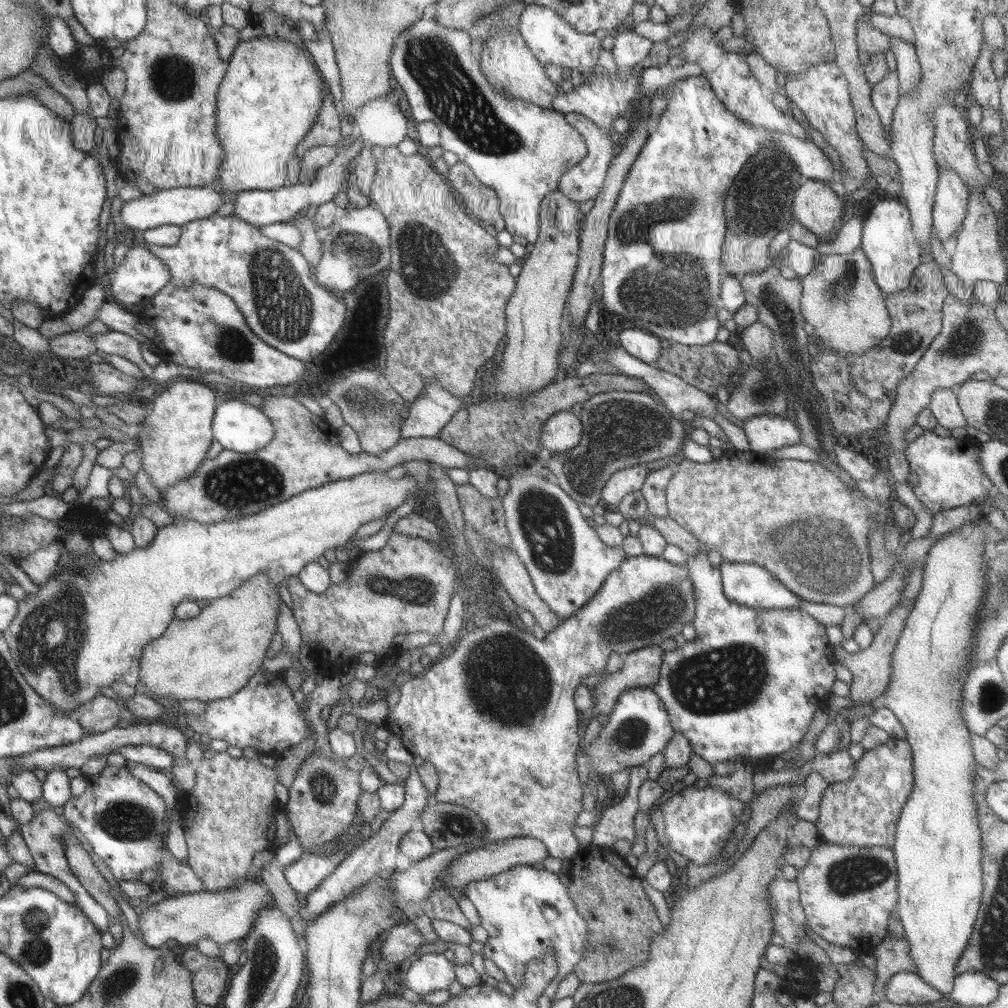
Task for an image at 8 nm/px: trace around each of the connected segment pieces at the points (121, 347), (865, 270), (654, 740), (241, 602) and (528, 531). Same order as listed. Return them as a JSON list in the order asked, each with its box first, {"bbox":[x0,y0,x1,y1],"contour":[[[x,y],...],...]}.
[{"bbox":[89,332,153,378],"contour":[[[105,332],[105,334],[89,334],[93,338],[93,344],[97,348],[97,354],[107,354],[107,356],[119,356],[121,360],[127,360],[137,366],[137,370],[143,372],[145,378],[153,378],[153,368],[145,364],[141,358],[141,342],[135,338],[121,334],[121,332]]]},{"bbox":[799,248,891,356],"contour":[[[861,248],[849,254],[821,254],[817,266],[801,278],[801,290],[799,308],[807,328],[835,354],[861,356],[889,336],[891,318],[885,296],[875,284],[871,264]]]},{"bbox":[579,688,675,778],"contour":[[[629,688],[619,694],[615,708],[609,714],[609,722],[601,726],[597,740],[589,746],[579,748],[579,760],[587,762],[591,778],[597,776],[611,776],[625,768],[635,768],[647,762],[653,754],[663,752],[663,748],[673,738],[675,730],[671,726],[669,714],[665,710],[665,704],[653,692],[653,688]]]},{"bbox":[139,574,277,700],"contour":[[[257,574],[229,596],[207,602],[195,618],[171,624],[159,640],[147,644],[139,660],[139,680],[161,698],[225,700],[257,674],[255,668],[261,666],[271,638],[277,632],[277,616],[277,586],[267,574]]]},{"bbox":[501,468,627,620],"contour":[[[521,468],[509,476],[509,490],[501,498],[505,512],[505,526],[511,536],[509,550],[517,552],[525,564],[537,596],[559,616],[567,620],[589,604],[591,596],[599,592],[611,572],[615,572],[627,558],[621,546],[609,548],[599,540],[597,532],[579,514],[577,502],[571,500],[561,486],[535,474],[531,468]]]}]

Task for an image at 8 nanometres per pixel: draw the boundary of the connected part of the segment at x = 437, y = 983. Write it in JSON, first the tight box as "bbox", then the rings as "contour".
{"bbox":[403,954,455,996],"contour":[[[423,954],[407,962],[403,972],[403,988],[425,996],[439,990],[449,990],[455,982],[455,968],[443,954]]]}

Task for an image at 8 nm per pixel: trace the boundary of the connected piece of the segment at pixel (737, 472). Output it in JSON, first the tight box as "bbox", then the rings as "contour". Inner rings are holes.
{"bbox":[667,450,889,608],"contour":[[[727,450],[727,452],[721,454],[721,458],[709,462],[709,464],[683,460],[681,464],[675,464],[673,468],[675,468],[675,474],[671,476],[671,480],[667,484],[667,512],[669,512],[669,518],[675,520],[679,526],[683,526],[687,532],[691,532],[701,542],[703,552],[719,552],[725,562],[757,564],[757,566],[765,568],[767,572],[771,572],[771,576],[775,576],[793,594],[797,594],[799,600],[817,602],[817,604],[829,604],[829,606],[847,608],[847,606],[857,604],[875,586],[875,580],[873,580],[873,574],[871,574],[871,564],[869,564],[869,546],[867,544],[869,544],[871,530],[875,530],[875,528],[883,526],[883,522],[887,522],[887,516],[889,516],[887,508],[877,506],[877,504],[869,502],[867,498],[863,498],[863,494],[855,486],[849,486],[849,484],[841,482],[835,472],[827,470],[819,462],[773,460],[773,458],[765,456],[765,454],[757,454],[757,452],[751,452],[751,450],[749,452]]]}

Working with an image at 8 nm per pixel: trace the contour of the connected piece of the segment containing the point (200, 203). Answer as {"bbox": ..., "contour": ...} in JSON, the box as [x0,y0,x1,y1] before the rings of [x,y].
{"bbox":[119,186,223,230],"contour":[[[197,186],[197,188],[171,188],[171,190],[163,190],[163,192],[153,192],[149,196],[141,196],[137,200],[125,202],[123,208],[119,210],[119,218],[125,224],[125,228],[129,230],[153,230],[165,224],[173,224],[173,226],[183,226],[183,224],[191,224],[195,220],[207,220],[211,218],[217,208],[223,204],[223,192],[217,186]]]}

